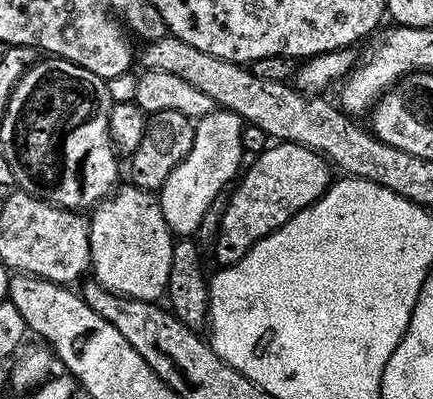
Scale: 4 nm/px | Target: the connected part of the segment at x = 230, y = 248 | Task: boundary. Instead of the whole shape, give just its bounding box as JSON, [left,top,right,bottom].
[213,142,333,266]

